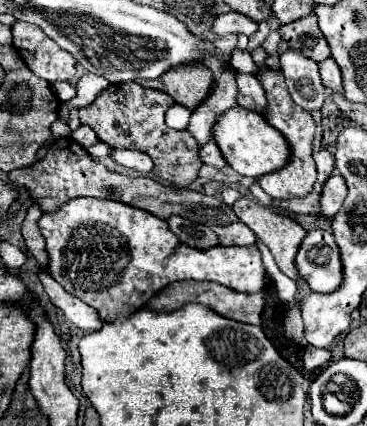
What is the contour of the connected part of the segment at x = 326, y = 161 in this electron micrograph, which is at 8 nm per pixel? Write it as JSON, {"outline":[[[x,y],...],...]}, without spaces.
{"outline":[[[321,149],[321,151],[313,153],[313,159],[317,163],[317,181],[325,183],[331,177],[333,169],[335,169],[335,159],[333,159],[329,149]]]}

